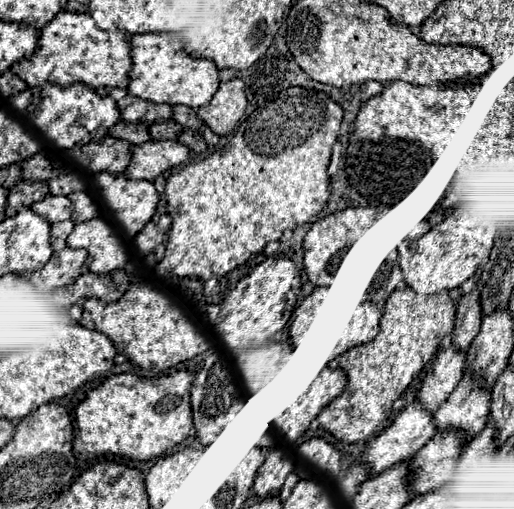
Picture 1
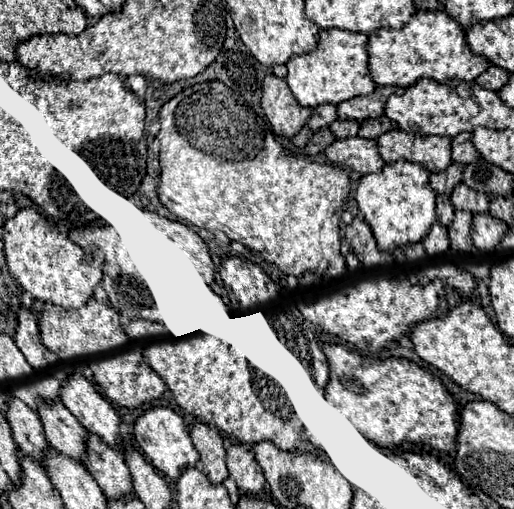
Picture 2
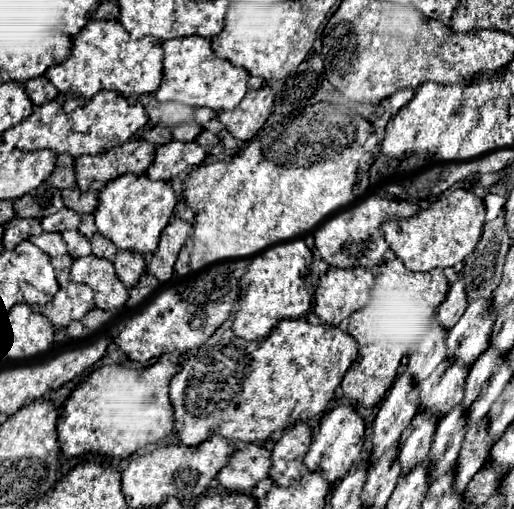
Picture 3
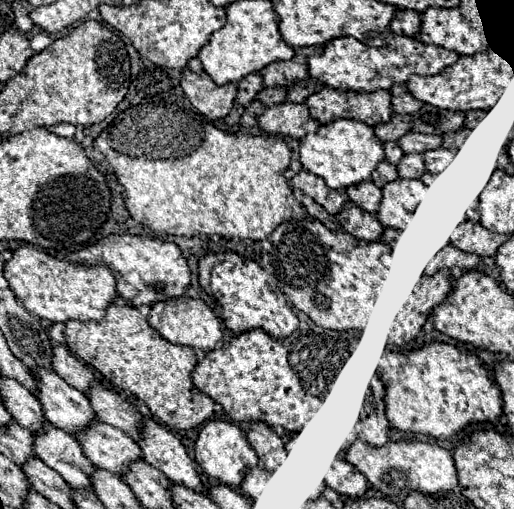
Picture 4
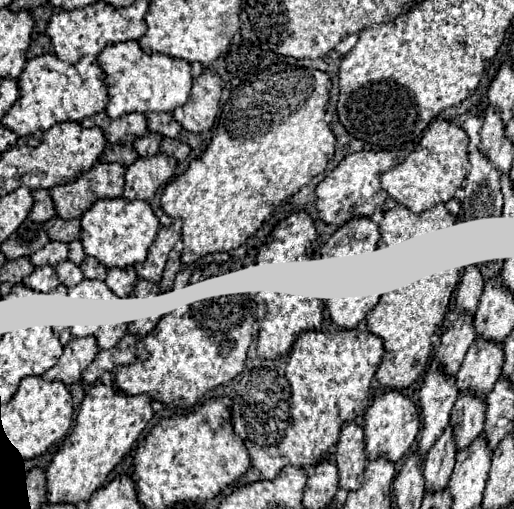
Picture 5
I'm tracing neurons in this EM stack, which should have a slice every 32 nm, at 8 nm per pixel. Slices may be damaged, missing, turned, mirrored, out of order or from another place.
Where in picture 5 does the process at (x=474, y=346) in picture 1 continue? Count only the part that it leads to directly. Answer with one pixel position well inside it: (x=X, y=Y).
(x=496, y=317)

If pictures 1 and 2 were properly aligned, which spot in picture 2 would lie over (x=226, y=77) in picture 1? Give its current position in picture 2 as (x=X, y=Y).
(x=281, y=74)

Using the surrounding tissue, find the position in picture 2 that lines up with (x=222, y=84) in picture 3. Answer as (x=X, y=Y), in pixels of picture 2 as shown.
(x=308, y=77)

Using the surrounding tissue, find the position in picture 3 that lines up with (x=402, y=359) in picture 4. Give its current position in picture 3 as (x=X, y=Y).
(x=146, y=372)

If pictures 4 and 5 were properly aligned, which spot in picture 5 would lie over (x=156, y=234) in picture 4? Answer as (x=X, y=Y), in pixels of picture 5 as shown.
(x=323, y=170)

